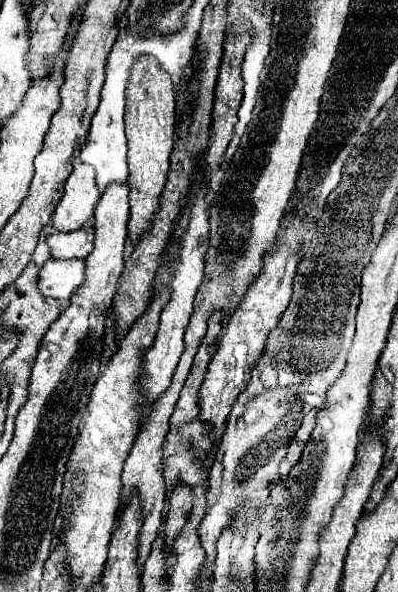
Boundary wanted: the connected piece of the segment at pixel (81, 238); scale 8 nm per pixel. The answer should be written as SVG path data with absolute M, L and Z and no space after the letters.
M80 228L70 234L50 234L46 238L46 244L52 252L52 258L56 260L74 260L74 258L86 258L92 250L94 230Z

